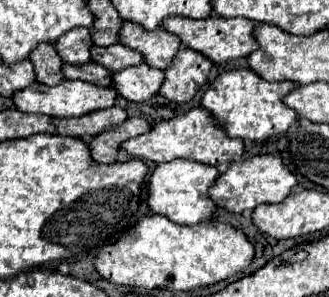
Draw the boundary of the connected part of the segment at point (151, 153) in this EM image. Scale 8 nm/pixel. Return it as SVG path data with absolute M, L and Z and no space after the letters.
M194 108L188 114L180 114L172 120L160 122L148 134L126 140L122 148L130 156L152 164L186 158L186 160L218 166L218 164L230 164L236 156L244 154L244 142L238 138L230 138L226 130L222 130L222 126L214 126L214 122L210 122L210 112L202 108Z

